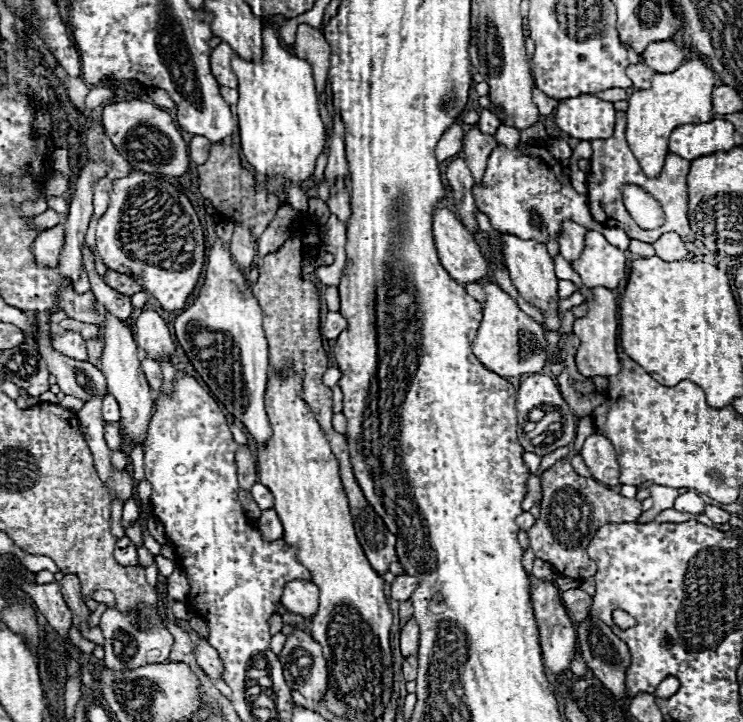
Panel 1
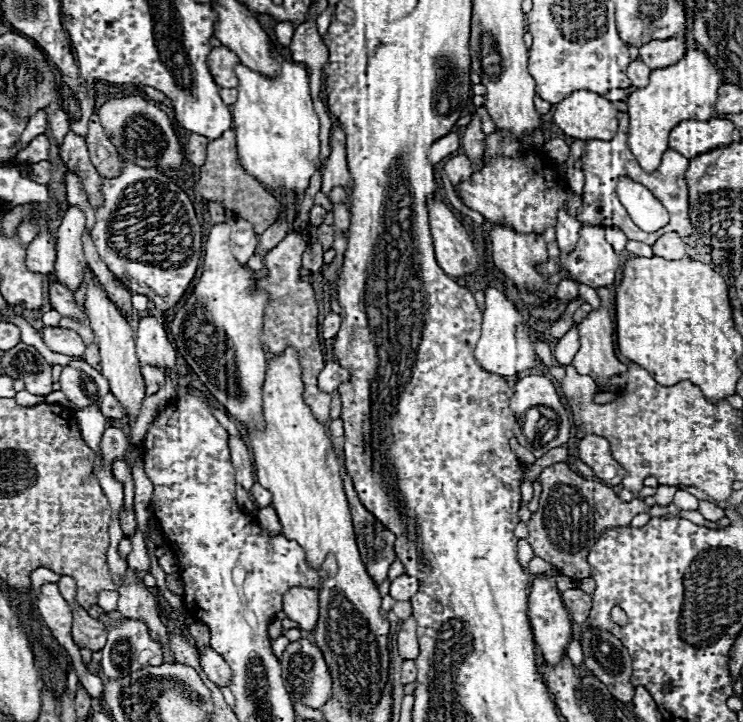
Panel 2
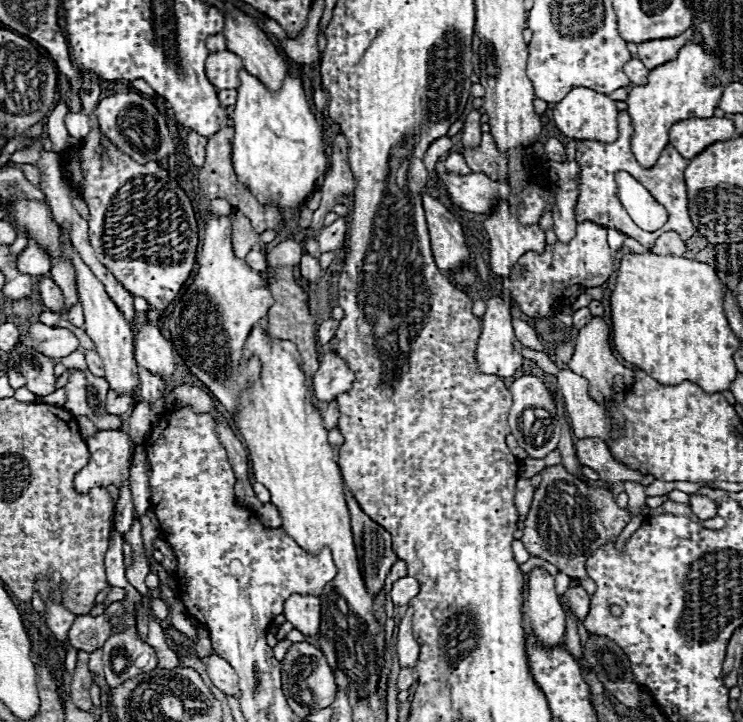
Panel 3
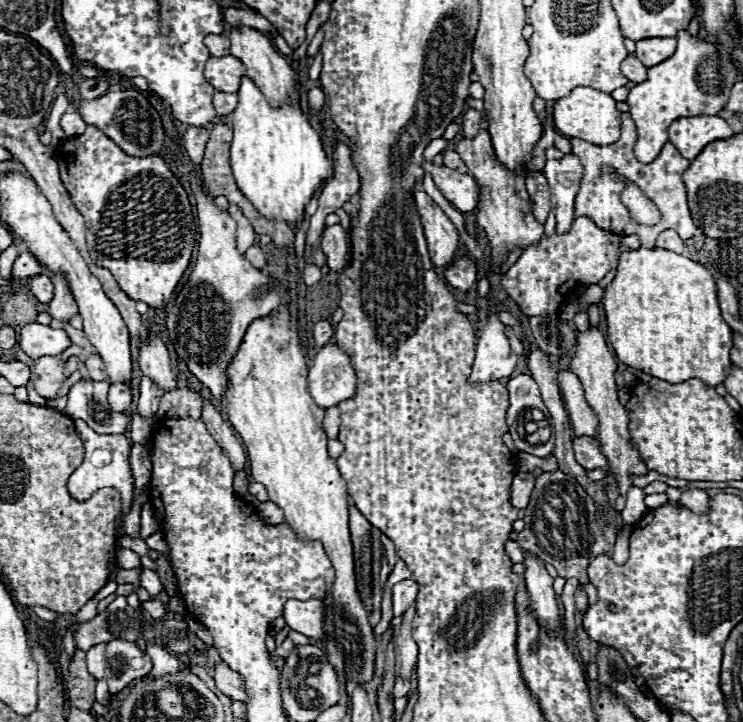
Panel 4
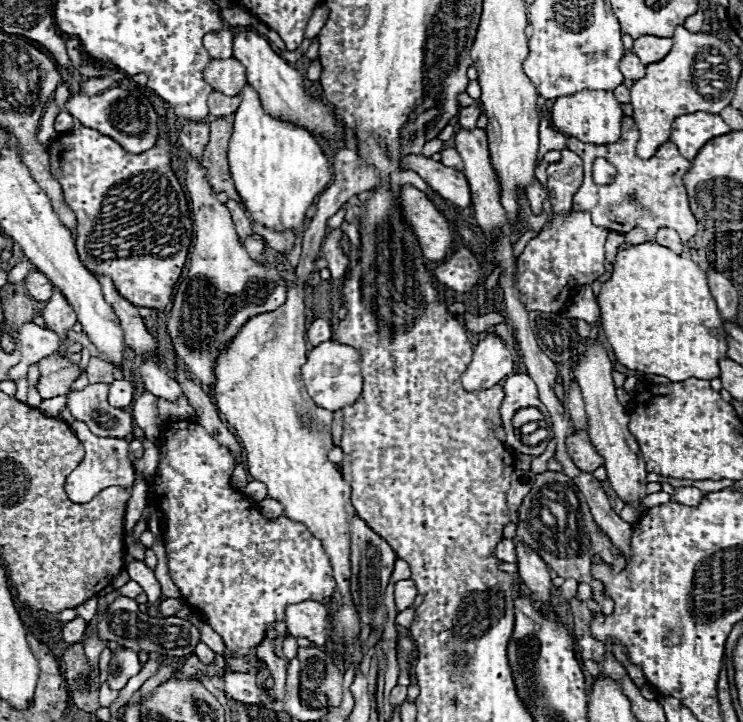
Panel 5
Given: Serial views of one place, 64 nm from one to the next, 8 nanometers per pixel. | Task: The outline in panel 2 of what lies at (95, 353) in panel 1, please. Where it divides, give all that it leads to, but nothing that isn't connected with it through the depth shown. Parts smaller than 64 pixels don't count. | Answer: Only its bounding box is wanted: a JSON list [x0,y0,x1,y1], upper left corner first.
[84,344,100,370]

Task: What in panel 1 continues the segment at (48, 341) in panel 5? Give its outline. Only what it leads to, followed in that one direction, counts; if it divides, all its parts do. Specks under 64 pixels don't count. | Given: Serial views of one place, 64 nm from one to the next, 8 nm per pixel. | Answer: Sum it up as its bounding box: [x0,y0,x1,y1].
[50,330,86,360]

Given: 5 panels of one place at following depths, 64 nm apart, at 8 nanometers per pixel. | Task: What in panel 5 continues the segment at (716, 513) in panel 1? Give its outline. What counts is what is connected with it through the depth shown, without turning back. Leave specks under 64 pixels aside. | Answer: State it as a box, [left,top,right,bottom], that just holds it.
[670,486,702,506]

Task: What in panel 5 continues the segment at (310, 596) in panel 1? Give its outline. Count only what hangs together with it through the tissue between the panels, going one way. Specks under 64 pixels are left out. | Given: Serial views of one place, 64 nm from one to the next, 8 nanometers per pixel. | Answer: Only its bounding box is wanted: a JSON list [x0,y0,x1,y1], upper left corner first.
[286,600,330,646]

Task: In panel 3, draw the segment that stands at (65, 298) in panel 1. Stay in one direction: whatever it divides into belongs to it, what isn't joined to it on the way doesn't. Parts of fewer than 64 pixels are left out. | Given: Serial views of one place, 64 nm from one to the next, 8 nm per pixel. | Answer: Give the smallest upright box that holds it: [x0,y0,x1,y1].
[38,276,62,312]

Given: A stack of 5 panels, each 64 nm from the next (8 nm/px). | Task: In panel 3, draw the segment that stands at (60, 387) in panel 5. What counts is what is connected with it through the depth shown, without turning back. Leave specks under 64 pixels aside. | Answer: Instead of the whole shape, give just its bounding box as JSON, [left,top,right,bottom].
[8,344,56,396]

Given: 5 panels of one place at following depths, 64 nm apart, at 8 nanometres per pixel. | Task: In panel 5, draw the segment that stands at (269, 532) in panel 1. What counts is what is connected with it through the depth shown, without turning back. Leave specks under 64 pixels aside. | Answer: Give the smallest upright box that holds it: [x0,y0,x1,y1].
[258,498,284,520]

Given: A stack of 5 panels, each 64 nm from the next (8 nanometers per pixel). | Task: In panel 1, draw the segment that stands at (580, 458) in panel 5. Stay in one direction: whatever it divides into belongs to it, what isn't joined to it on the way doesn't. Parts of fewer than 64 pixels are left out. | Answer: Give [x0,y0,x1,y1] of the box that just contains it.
[580,434,620,486]

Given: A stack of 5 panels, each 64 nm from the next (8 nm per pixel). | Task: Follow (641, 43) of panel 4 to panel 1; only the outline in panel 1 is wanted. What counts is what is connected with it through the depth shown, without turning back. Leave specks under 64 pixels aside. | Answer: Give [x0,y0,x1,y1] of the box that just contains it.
[640,40,686,72]

